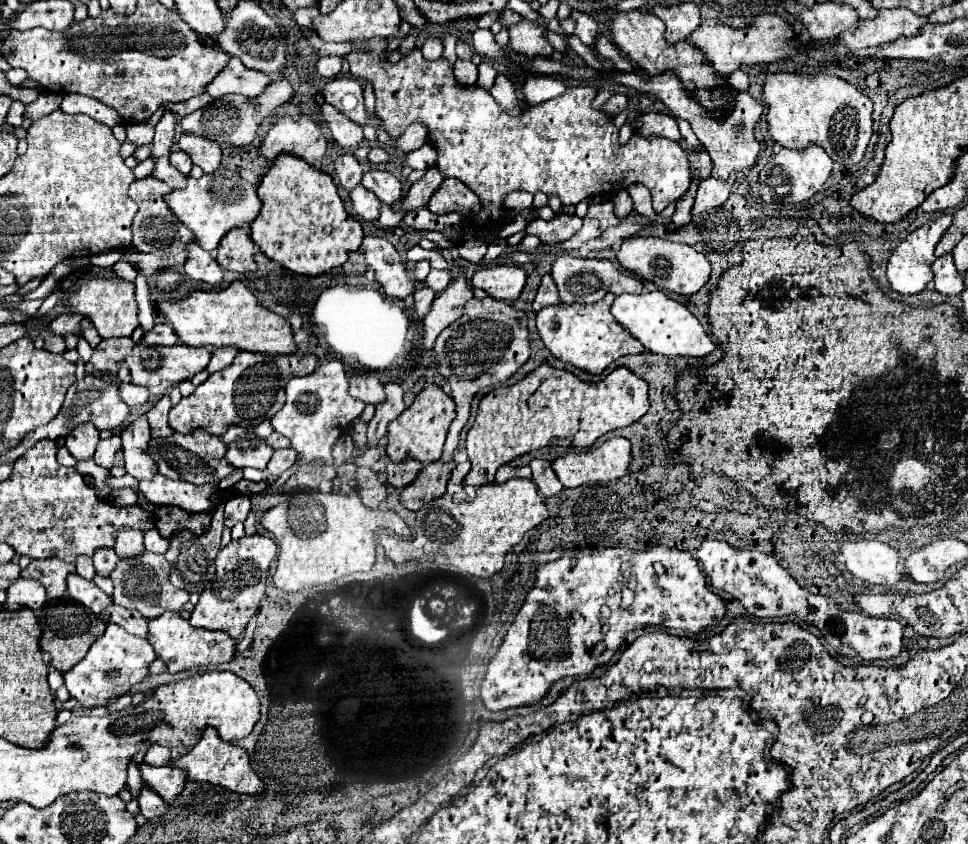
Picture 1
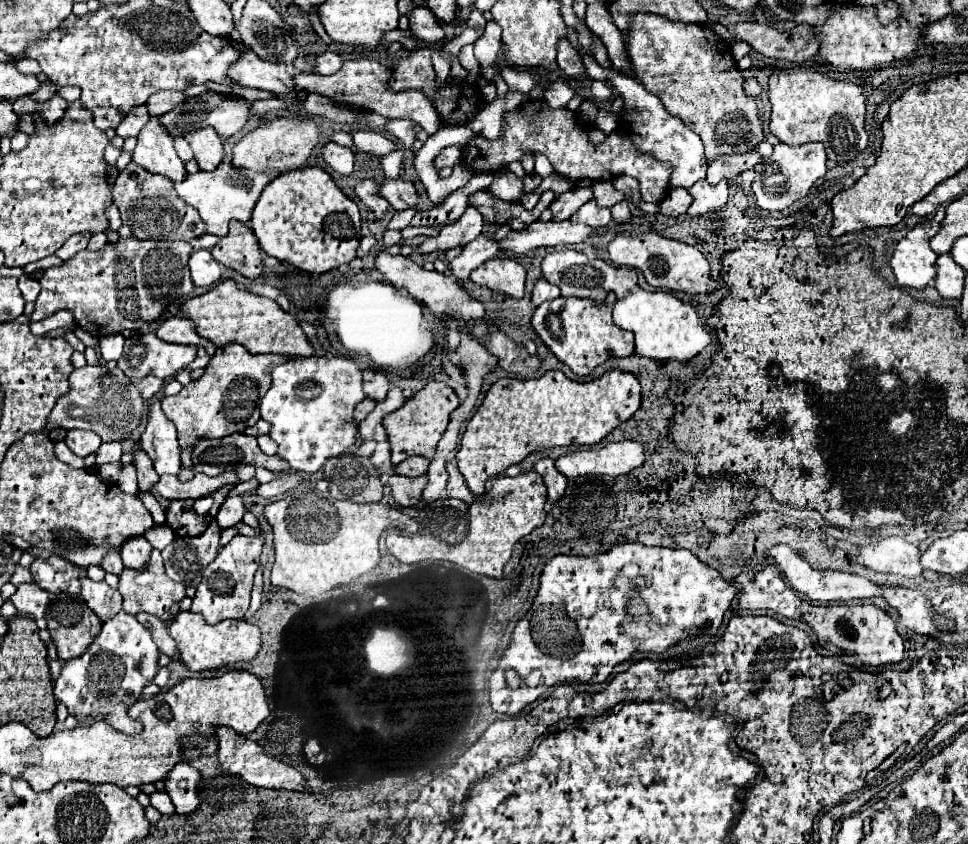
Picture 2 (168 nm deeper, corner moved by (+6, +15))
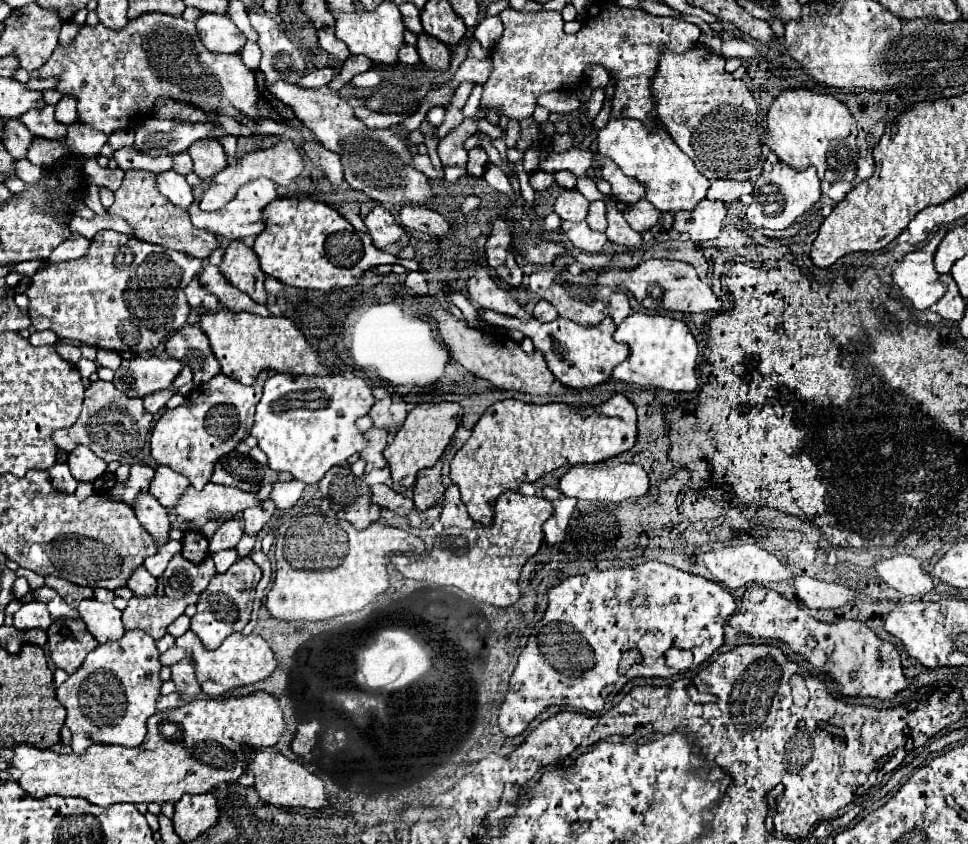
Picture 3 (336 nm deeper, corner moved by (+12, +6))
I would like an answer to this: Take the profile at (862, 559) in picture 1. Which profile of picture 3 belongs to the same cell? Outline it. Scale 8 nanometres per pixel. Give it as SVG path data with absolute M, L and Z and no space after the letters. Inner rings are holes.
M895 555L891 559L879 561L875 571L889 587L903 593L905 597L923 595L935 587L931 575L925 573L919 559L911 555Z

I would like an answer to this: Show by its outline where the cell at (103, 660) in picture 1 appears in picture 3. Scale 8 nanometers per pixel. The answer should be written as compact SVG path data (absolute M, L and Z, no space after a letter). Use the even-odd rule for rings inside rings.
M125 631L119 641L109 641L99 645L95 651L87 655L83 665L69 675L69 679L57 689L57 701L67 709L65 725L73 733L73 753L81 755L89 745L105 743L105 745L121 745L121 747L139 747L147 733L147 719L157 713L157 701L161 697L161 679L159 679L159 649L155 647L155 639L147 633Z

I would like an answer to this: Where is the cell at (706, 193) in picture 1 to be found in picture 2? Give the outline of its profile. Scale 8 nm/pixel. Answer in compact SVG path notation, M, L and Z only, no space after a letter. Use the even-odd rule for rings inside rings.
M701 180L689 188L689 194L693 196L693 204L689 206L687 214L701 216L711 210L719 210L721 206L727 204L729 186L727 186L727 180L721 180L717 186L711 186L705 180Z

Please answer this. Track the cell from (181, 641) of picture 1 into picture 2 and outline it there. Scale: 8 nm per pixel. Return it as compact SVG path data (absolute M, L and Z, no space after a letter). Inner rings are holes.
M179 610L171 622L167 622L169 636L177 642L179 660L193 672L211 670L241 660L251 660L259 650L259 628L247 624L245 620L221 620L219 624L207 624L203 616Z

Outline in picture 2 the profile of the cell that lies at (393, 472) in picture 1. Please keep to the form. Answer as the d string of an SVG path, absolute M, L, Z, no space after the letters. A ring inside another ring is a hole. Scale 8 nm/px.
M409 456L407 460L399 462L395 466L395 474L403 474L403 476L419 476L423 472L427 472L429 460L423 456Z

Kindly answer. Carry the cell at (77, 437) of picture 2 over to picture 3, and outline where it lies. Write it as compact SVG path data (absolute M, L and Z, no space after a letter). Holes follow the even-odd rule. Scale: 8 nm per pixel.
M77 447L75 451L71 451L67 465L71 469L71 475L79 483L93 483L107 471L107 463L87 447Z

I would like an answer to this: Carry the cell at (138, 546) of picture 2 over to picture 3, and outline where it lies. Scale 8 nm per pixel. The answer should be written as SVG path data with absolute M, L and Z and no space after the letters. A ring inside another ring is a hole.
M139 567L139 569L133 573L133 577L129 579L127 587L129 587L129 589L133 591L133 595L137 595L137 597L149 597L149 595L153 595L155 589L157 589L157 579L155 579L145 567Z

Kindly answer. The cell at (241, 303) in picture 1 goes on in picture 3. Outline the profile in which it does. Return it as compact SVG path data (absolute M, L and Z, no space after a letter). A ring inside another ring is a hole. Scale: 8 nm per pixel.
M219 311L207 313L199 319L203 333L209 337L211 349L219 359L223 373L233 377L243 385L251 385L261 371L289 373L289 375L313 375L327 369L319 363L317 353L307 343L305 335L297 329L297 325L287 317L259 317L253 313L233 313Z

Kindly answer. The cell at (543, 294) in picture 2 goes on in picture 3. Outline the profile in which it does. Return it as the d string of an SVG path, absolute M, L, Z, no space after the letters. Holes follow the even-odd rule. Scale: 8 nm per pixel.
M539 301L539 303L535 305L535 309L533 309L533 317L539 319L539 321L553 321L553 319L557 319L559 315L557 315L557 309L555 309L551 303Z

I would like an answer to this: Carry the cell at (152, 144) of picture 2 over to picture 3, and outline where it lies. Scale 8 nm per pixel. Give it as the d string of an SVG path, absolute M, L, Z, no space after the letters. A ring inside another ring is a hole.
M165 171L157 175L157 185L159 191L169 197L177 207L181 209L189 209L189 205L195 201L193 193L191 193L191 185L185 181L183 175L175 173L175 171Z

